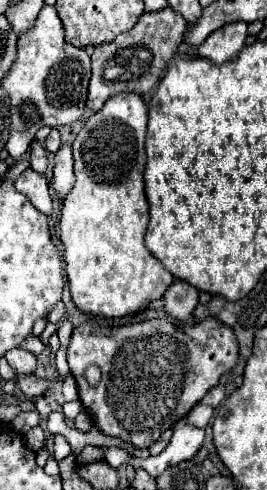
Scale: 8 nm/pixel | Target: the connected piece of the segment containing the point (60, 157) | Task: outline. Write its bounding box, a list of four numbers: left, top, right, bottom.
[52,146,74,196]

